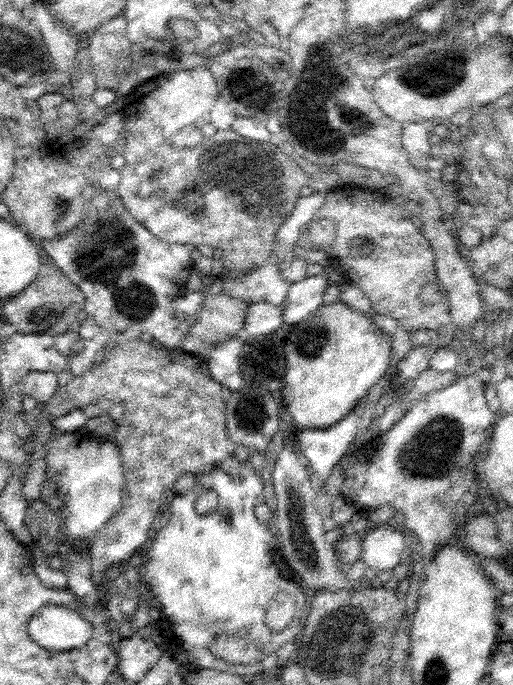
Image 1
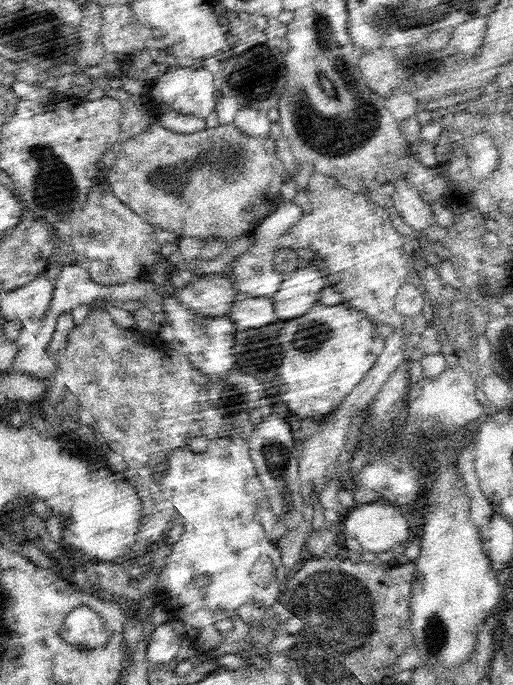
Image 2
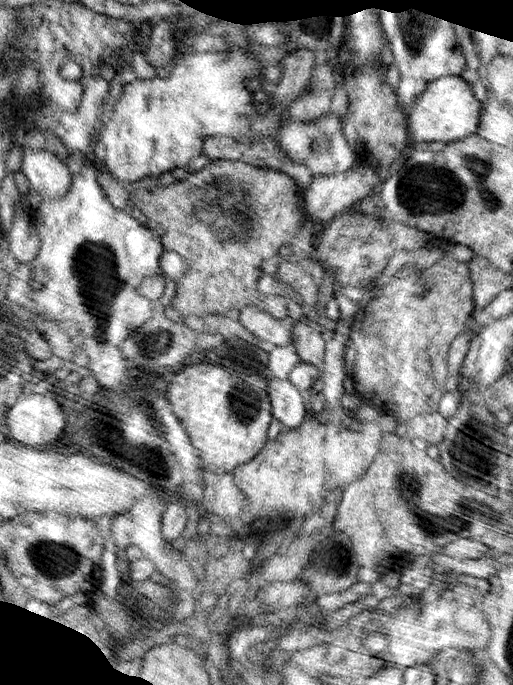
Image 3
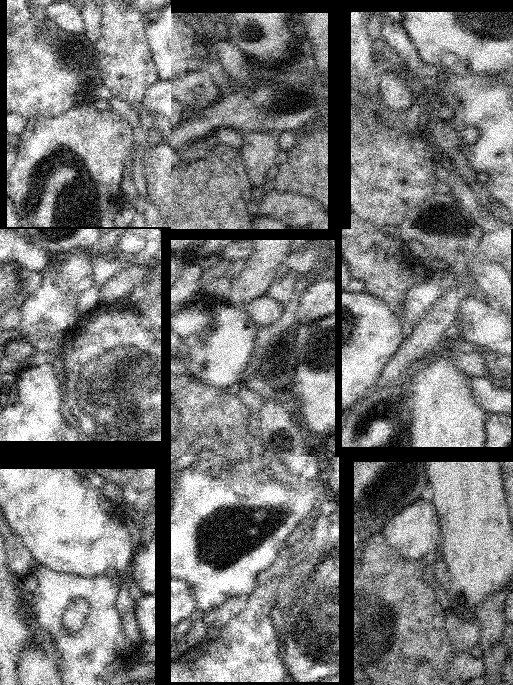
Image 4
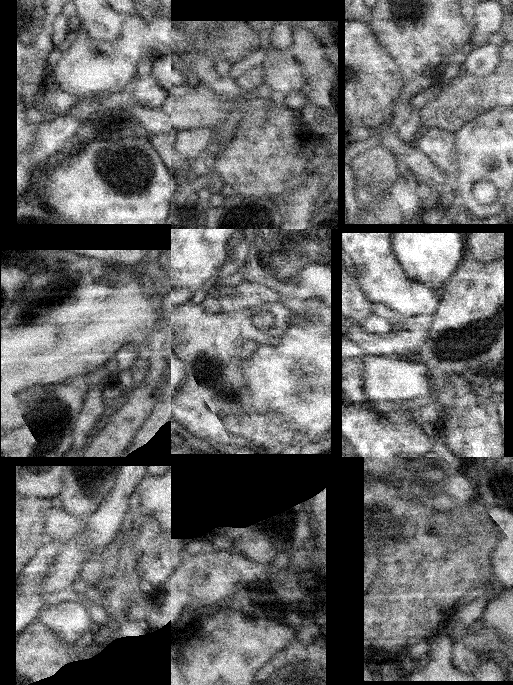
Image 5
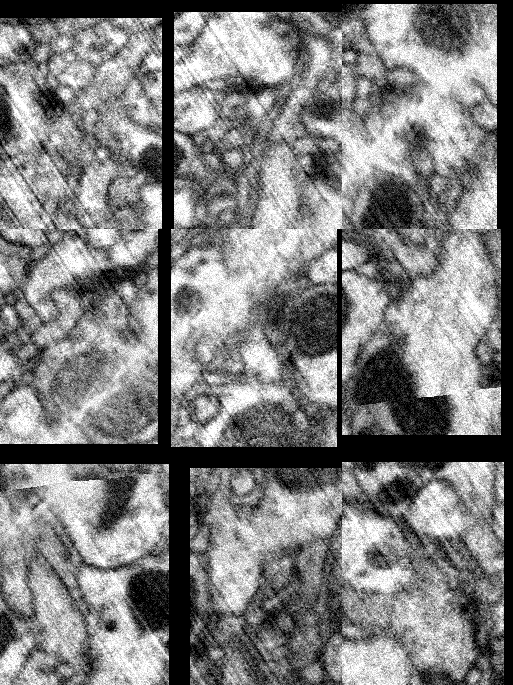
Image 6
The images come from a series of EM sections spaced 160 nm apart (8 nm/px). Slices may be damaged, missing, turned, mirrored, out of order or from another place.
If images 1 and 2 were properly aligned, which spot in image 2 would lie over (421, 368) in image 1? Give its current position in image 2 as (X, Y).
(406, 372)

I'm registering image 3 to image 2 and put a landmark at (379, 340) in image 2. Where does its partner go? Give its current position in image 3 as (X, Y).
(222, 466)

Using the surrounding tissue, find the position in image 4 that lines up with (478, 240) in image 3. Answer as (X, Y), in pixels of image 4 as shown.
(113, 162)

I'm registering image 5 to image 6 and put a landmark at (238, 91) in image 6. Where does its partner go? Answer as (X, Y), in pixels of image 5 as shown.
(329, 29)

